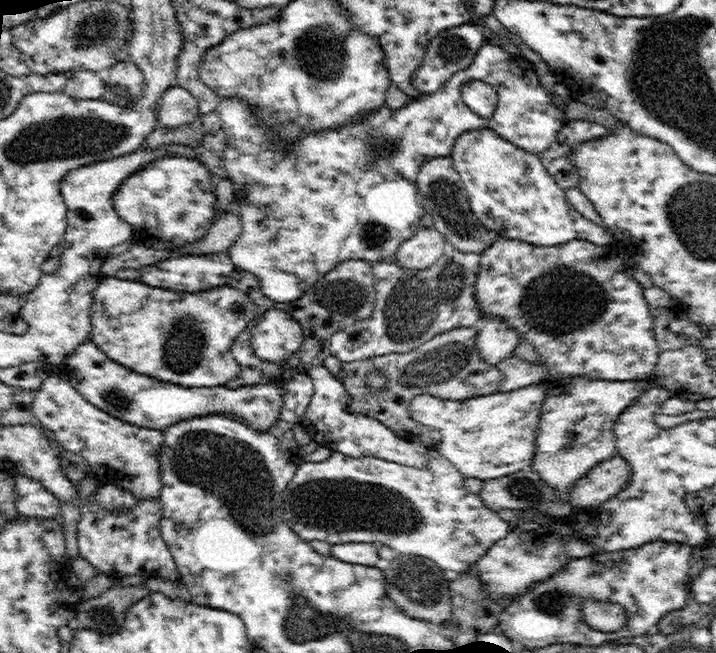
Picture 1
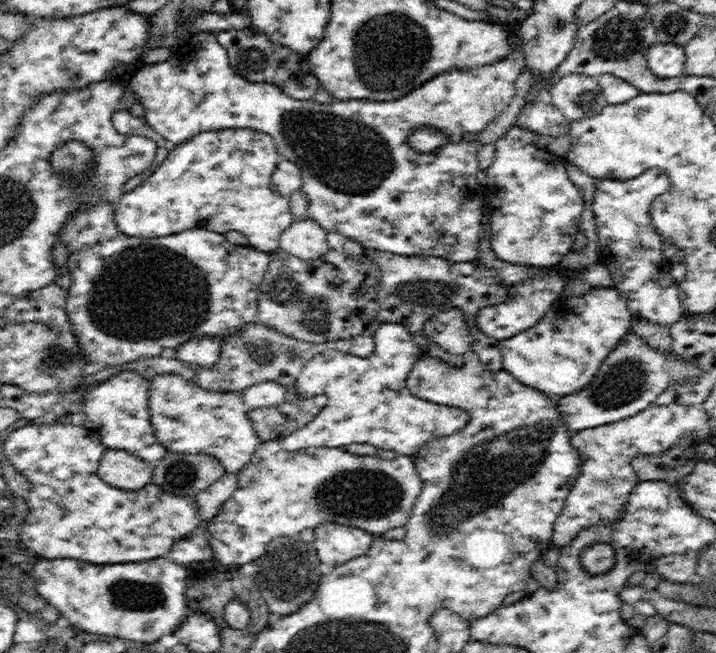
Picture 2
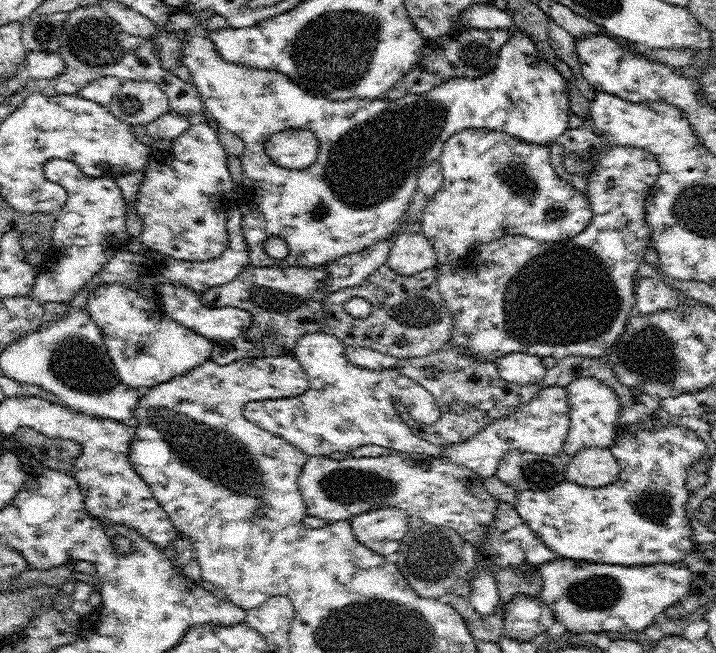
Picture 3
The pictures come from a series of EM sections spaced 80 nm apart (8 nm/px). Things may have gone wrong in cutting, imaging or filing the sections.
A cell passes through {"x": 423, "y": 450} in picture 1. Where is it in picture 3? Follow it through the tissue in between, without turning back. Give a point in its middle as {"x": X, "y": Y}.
{"x": 350, "y": 408}

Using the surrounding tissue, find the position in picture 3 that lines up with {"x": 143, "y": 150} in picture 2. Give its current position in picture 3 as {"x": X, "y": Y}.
{"x": 565, "y": 156}

